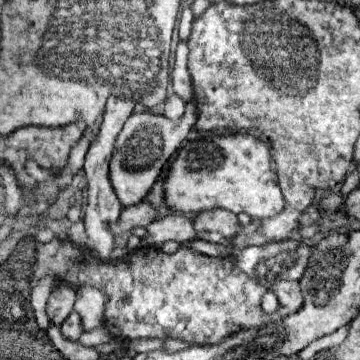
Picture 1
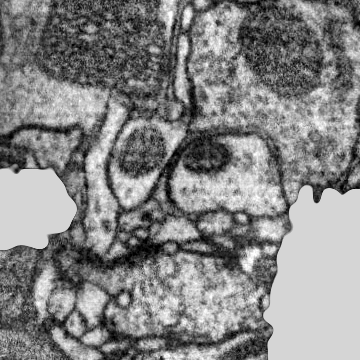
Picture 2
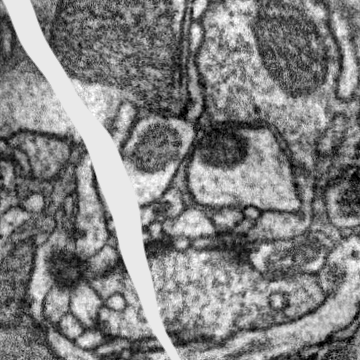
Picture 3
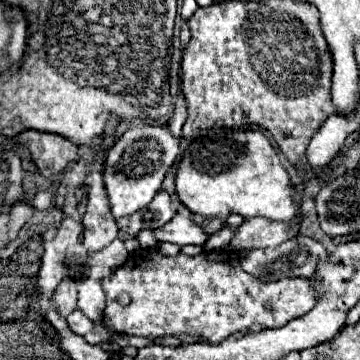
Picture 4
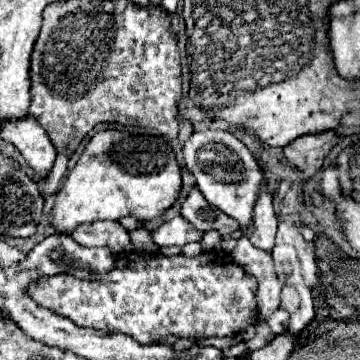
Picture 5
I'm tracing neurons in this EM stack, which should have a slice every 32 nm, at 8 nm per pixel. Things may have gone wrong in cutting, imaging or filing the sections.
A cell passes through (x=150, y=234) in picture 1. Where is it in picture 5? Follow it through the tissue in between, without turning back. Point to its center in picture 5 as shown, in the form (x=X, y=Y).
(x=177, y=232)

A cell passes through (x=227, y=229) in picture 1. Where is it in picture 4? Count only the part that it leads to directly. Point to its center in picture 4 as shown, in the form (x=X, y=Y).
(x=213, y=225)

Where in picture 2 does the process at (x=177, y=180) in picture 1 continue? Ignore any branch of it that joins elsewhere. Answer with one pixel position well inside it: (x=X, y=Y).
(x=237, y=173)

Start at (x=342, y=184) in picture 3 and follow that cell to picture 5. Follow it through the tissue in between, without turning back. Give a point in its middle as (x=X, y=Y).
(x=14, y=207)

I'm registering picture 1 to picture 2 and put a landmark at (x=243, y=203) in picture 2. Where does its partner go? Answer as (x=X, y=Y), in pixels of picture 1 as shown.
(x=243, y=203)

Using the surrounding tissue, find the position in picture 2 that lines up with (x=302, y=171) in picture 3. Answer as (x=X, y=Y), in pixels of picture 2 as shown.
(x=294, y=175)

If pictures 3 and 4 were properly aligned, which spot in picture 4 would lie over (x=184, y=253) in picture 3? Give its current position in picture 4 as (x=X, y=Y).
(x=174, y=258)

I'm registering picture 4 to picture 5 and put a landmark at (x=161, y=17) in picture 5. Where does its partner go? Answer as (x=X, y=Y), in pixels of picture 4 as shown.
(x=198, y=17)

